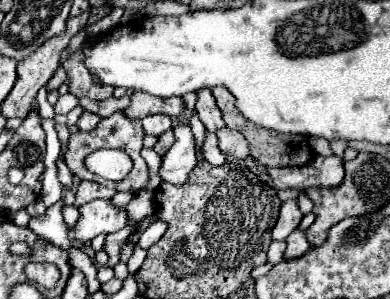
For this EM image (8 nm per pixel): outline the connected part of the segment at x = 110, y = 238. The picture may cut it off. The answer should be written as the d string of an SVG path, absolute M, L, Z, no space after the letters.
M128 224L122 230L106 236L104 250L109 256L107 266L114 268L120 260L120 251L122 244L128 236L136 229L137 224Z

